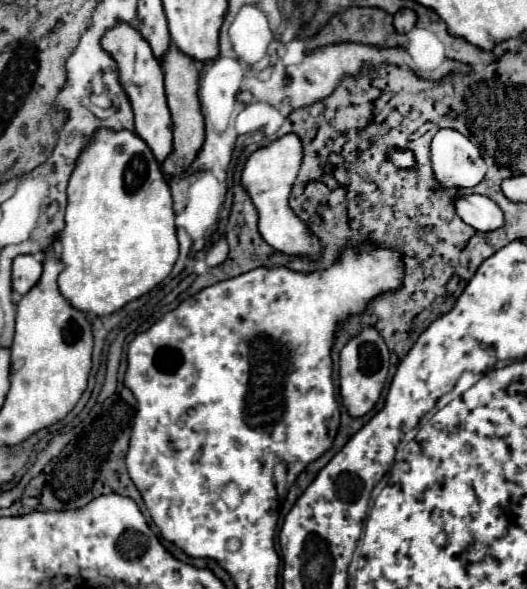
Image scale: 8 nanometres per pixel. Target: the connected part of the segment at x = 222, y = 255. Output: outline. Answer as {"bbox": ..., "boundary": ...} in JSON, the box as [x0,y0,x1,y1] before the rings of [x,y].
{"bbox":[205,238,227,268],"boundary":[[[221,238],[219,242],[215,242],[215,244],[207,250],[205,262],[207,262],[209,268],[215,268],[215,266],[223,264],[225,258],[227,258],[227,242],[225,242],[225,238]]]}

